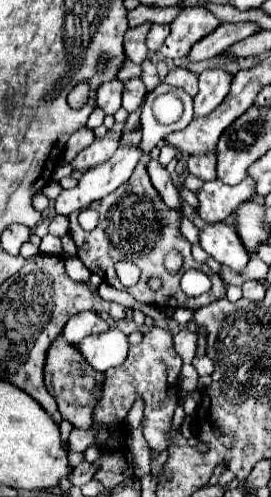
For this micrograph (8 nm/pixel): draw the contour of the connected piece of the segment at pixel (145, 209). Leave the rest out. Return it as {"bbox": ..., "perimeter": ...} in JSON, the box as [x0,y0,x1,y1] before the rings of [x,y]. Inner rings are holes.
{"bbox":[71,161,225,311],"perimeter":[[[141,161],[137,167],[135,167],[135,173],[131,175],[131,179],[127,183],[123,183],[121,187],[117,187],[111,195],[95,201],[91,205],[93,209],[99,211],[99,225],[93,229],[93,231],[83,231],[77,223],[77,215],[71,215],[71,235],[77,243],[77,257],[85,263],[85,267],[91,269],[91,273],[97,273],[101,275],[103,279],[107,275],[113,275],[113,287],[115,289],[125,289],[115,273],[115,265],[123,259],[131,259],[131,255],[135,257],[135,265],[141,269],[141,279],[139,283],[135,285],[135,299],[141,301],[141,303],[147,303],[147,305],[153,305],[157,309],[163,309],[163,311],[173,311],[177,307],[183,307],[183,305],[191,305],[193,309],[199,309],[211,301],[217,301],[217,299],[223,299],[225,297],[225,287],[223,287],[223,281],[219,279],[219,275],[215,275],[207,265],[203,263],[197,263],[193,257],[191,257],[191,243],[181,235],[181,211],[179,209],[171,209],[165,205],[165,201],[161,199],[159,191],[153,187],[151,179],[149,179],[149,173],[145,169],[145,163]],[[169,251],[179,251],[181,257],[183,257],[183,267],[179,273],[169,273],[163,265],[165,261],[165,255]],[[185,269],[201,269],[203,273],[209,275],[211,279],[211,289],[207,293],[203,293],[201,297],[187,297],[181,287],[179,287],[179,279],[181,279],[181,273]],[[151,277],[161,277],[163,281],[163,287],[153,291],[149,287],[149,279]]]}

